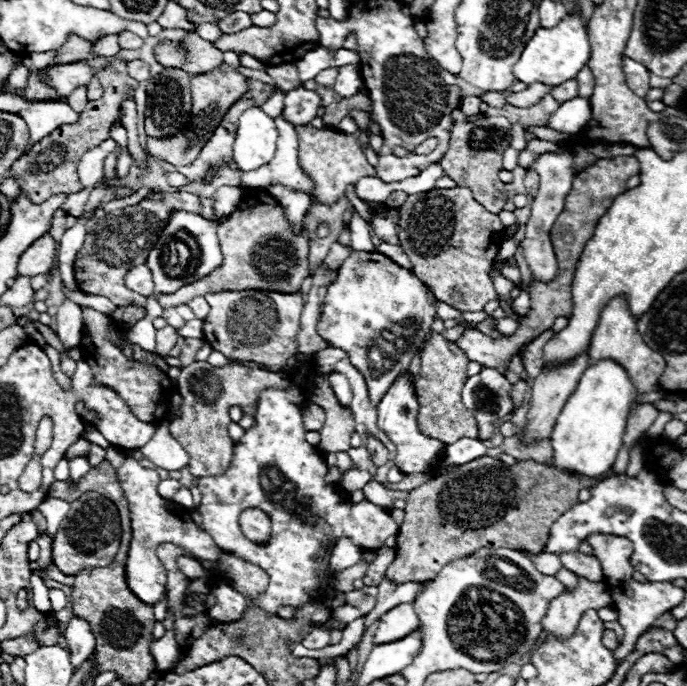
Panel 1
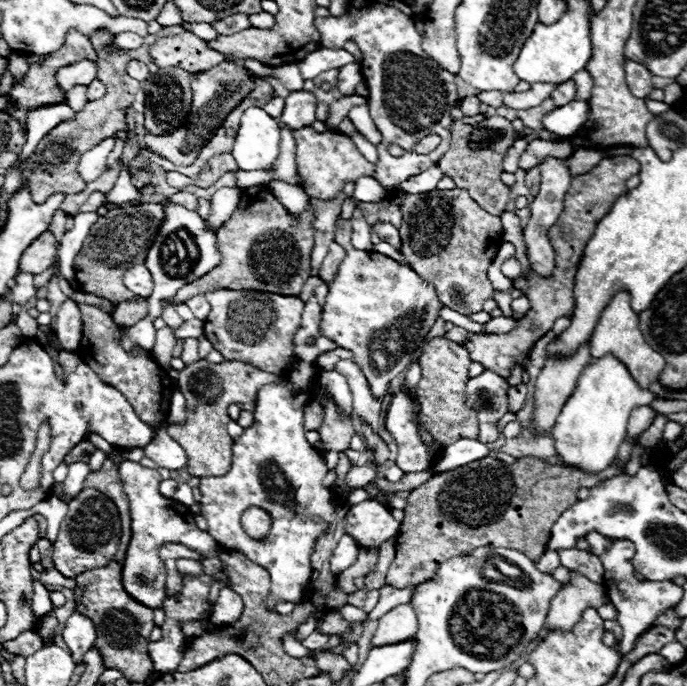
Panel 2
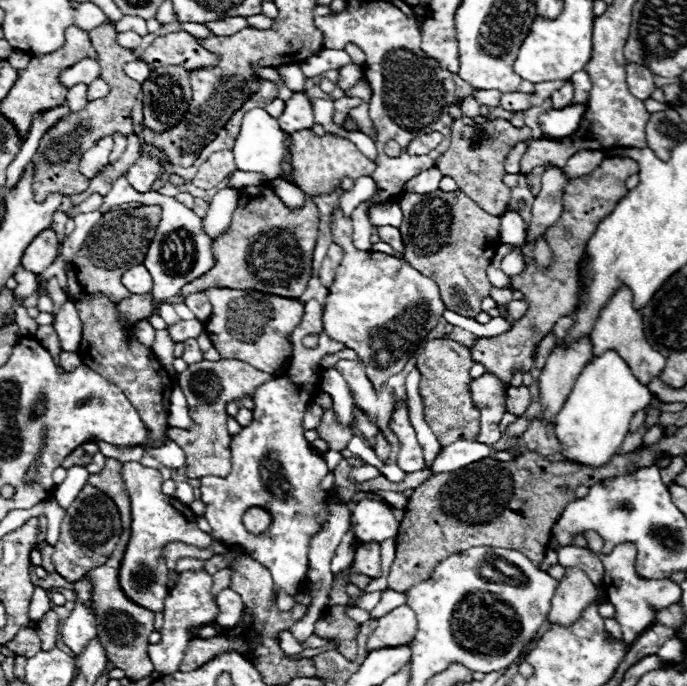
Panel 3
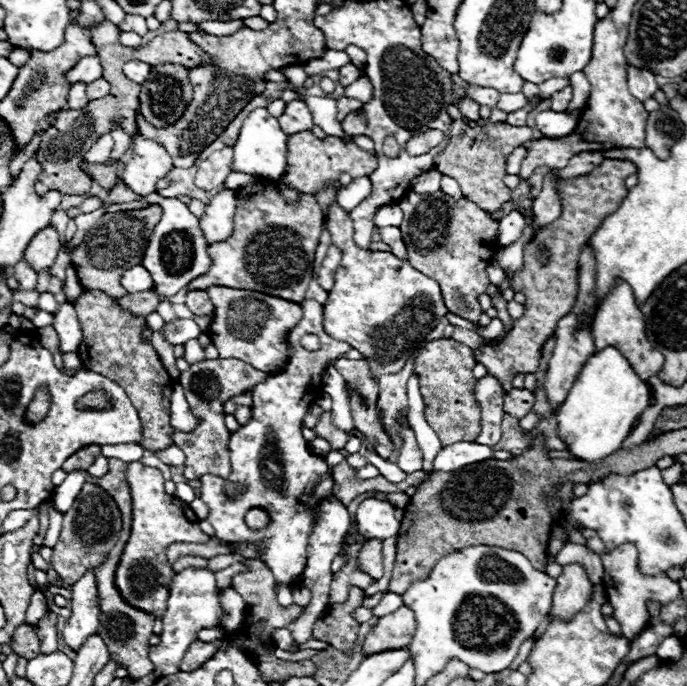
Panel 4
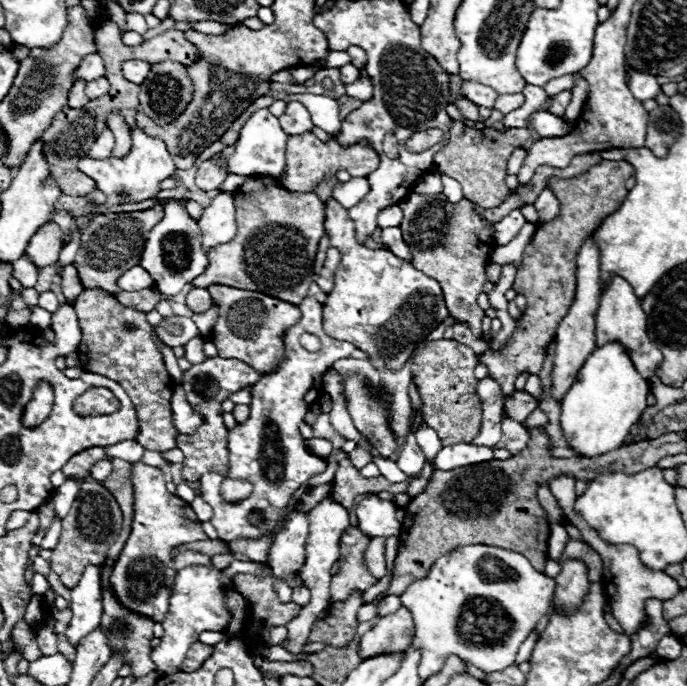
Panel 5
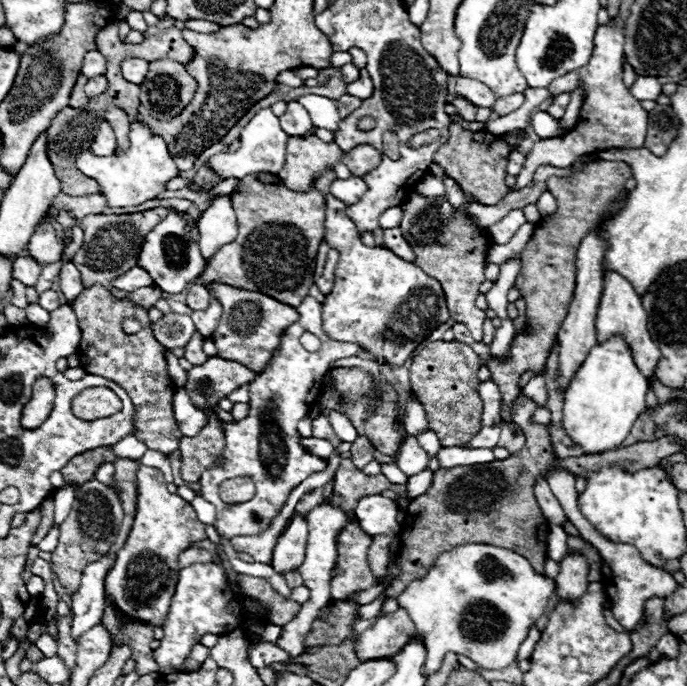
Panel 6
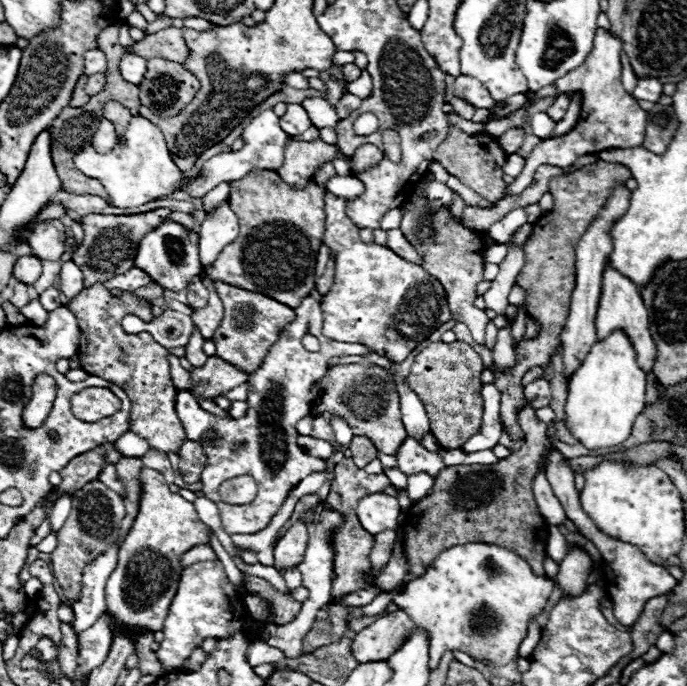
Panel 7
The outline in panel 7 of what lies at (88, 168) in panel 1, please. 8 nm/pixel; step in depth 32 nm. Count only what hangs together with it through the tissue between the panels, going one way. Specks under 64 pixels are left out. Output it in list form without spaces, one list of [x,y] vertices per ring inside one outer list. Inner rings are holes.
[[[102,118],[98,130],[94,132],[92,136],[92,146],[98,150],[98,152],[110,152],[114,148],[114,142],[116,142],[116,130],[114,130],[114,124],[106,118]]]

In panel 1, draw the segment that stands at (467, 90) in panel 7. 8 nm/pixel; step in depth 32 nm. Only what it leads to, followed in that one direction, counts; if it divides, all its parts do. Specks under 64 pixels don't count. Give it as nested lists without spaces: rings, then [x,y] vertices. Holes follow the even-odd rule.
[[[486,92],[480,96],[482,102],[486,102],[488,106],[494,106],[494,108],[504,108],[506,106],[506,100],[504,100],[504,94],[502,92]]]

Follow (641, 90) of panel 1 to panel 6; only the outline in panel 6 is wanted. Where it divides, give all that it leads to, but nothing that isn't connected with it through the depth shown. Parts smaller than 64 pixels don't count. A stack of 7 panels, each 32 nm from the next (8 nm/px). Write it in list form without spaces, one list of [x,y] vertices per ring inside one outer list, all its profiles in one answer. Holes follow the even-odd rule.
[[[638,76],[632,86],[632,96],[636,100],[654,100],[656,102],[660,94],[662,94],[662,84],[650,76]]]

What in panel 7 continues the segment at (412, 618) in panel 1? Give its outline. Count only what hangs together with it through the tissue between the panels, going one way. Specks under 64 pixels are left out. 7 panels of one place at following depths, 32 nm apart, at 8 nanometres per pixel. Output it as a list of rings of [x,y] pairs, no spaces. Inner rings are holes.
[[[404,610],[384,612],[370,626],[354,634],[352,654],[360,664],[374,660],[386,662],[394,648],[398,648],[406,640],[412,628],[414,622]]]

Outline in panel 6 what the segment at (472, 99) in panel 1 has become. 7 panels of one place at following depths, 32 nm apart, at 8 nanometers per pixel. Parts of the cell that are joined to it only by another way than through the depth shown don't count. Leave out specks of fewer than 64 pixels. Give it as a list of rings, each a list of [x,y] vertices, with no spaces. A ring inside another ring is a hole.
[[[454,98],[452,100],[452,106],[458,110],[458,114],[464,118],[464,120],[474,120],[474,116],[476,116],[476,106],[474,104],[470,104],[468,100],[462,100],[462,98]]]

